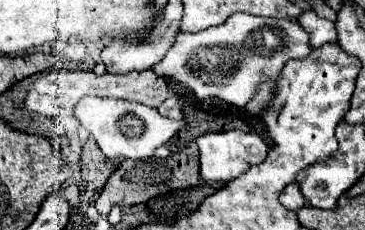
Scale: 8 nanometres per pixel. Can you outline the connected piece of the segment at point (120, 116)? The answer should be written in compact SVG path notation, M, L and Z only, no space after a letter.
M83 97L75 107L75 115L81 121L81 125L99 143L99 149L111 159L113 157L125 157L125 159L153 157L155 149L171 139L175 131L173 127L177 129L183 127L183 121L163 117L155 107L145 107L135 101L111 99L111 97Z

